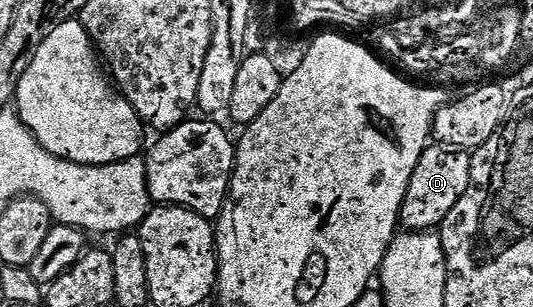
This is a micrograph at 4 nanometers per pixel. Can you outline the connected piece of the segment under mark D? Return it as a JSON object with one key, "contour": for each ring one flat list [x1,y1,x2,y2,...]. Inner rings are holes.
{"contour":[[440,142,430,143,420,156,408,184,400,212,400,225,406,231,432,231,440,227,447,214,455,208,455,203,467,192,472,165,472,153,468,149]]}

